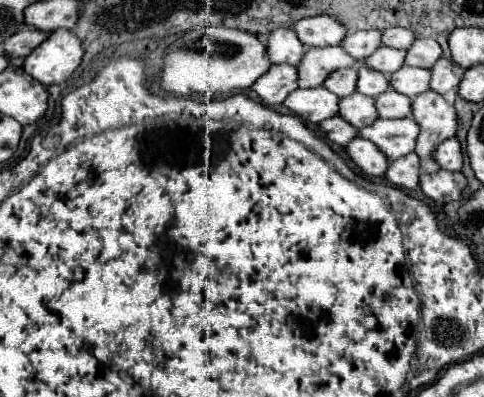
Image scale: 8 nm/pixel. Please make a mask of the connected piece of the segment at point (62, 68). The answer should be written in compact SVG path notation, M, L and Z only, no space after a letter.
M56 30L34 52L24 58L24 70L38 82L52 86L66 82L84 56L82 40L68 30Z

